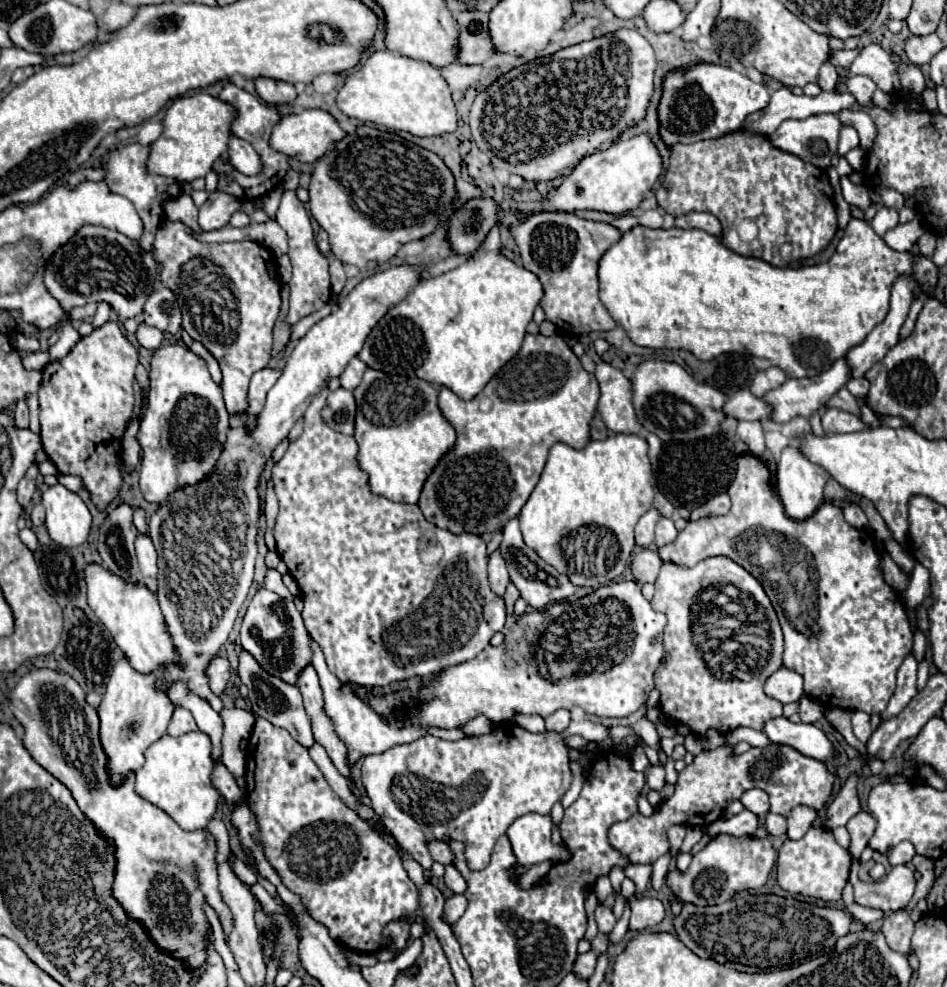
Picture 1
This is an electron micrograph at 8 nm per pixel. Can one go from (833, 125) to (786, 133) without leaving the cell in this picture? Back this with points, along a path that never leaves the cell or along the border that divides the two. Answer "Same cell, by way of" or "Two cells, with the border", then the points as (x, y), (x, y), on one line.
Same cell, by way of (809, 128)

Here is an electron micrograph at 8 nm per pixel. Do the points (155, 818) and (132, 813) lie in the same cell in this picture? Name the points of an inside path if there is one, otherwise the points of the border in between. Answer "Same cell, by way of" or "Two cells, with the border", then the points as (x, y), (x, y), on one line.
Same cell, by way of (143, 825)

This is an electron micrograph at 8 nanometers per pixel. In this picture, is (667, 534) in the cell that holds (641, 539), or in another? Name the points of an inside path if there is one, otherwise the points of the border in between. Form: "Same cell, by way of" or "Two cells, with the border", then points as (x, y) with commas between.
Two cells, with the border (654, 545), (655, 528), (658, 524), (658, 521), (660, 521), (660, 519), (663, 517)

